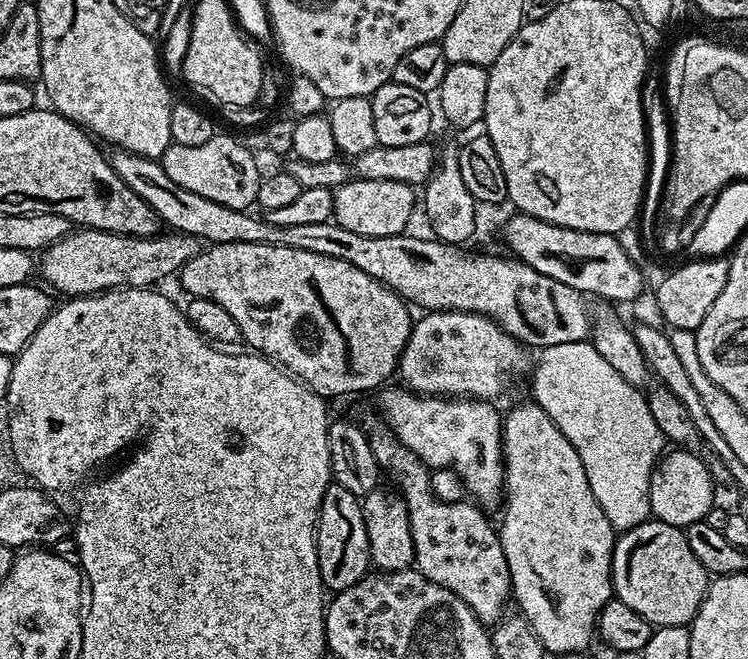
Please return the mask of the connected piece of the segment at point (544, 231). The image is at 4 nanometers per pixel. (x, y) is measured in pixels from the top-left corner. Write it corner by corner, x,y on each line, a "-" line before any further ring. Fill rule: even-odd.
512,214
508,225
504,228
504,240
508,243
507,251
521,260
526,266
538,270
538,274
546,274
546,278
554,278
554,282
565,283
574,290
589,297
601,296
604,300
632,300
644,288
644,276
640,273
641,265
632,260
622,250
617,237
610,232
583,232
566,226
551,224
533,216

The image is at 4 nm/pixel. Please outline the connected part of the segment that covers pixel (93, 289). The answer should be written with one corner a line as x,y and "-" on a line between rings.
97,228
69,231
38,256
38,272
68,298
94,296
118,288
152,288
167,276
175,277
190,258
202,251
202,241
183,234
123,236

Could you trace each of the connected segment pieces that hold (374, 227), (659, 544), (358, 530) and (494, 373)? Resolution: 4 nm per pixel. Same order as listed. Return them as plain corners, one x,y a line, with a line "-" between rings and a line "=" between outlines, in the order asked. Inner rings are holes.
349,178
341,188
332,193
335,223
354,230
354,234
367,236
398,236
412,220
412,211
418,208
418,192
406,182
393,180
362,180
=
649,518
638,526
619,533
612,551
612,590
615,599
626,602
630,610
638,610
646,622
656,628
691,625
702,606
702,598
710,583
710,574
694,558
683,528
=
335,482
328,485
322,498
320,515
316,518
316,553
320,577
325,589
332,594
354,586
354,582
358,582
370,572
370,542
367,540
361,501
361,497
350,494
346,486
=
428,312
427,314
415,321
412,325
412,333
404,347
404,353
400,356
400,366
398,369
398,376
401,376
403,387
410,388
414,392
420,393
421,396
451,396
453,398
471,398
474,400
491,401
492,396
496,396
508,384
508,379
511,376
516,376
524,368
524,352
526,353
525,345
521,344
510,334
506,334
498,325
486,318
482,314
474,314
473,312

